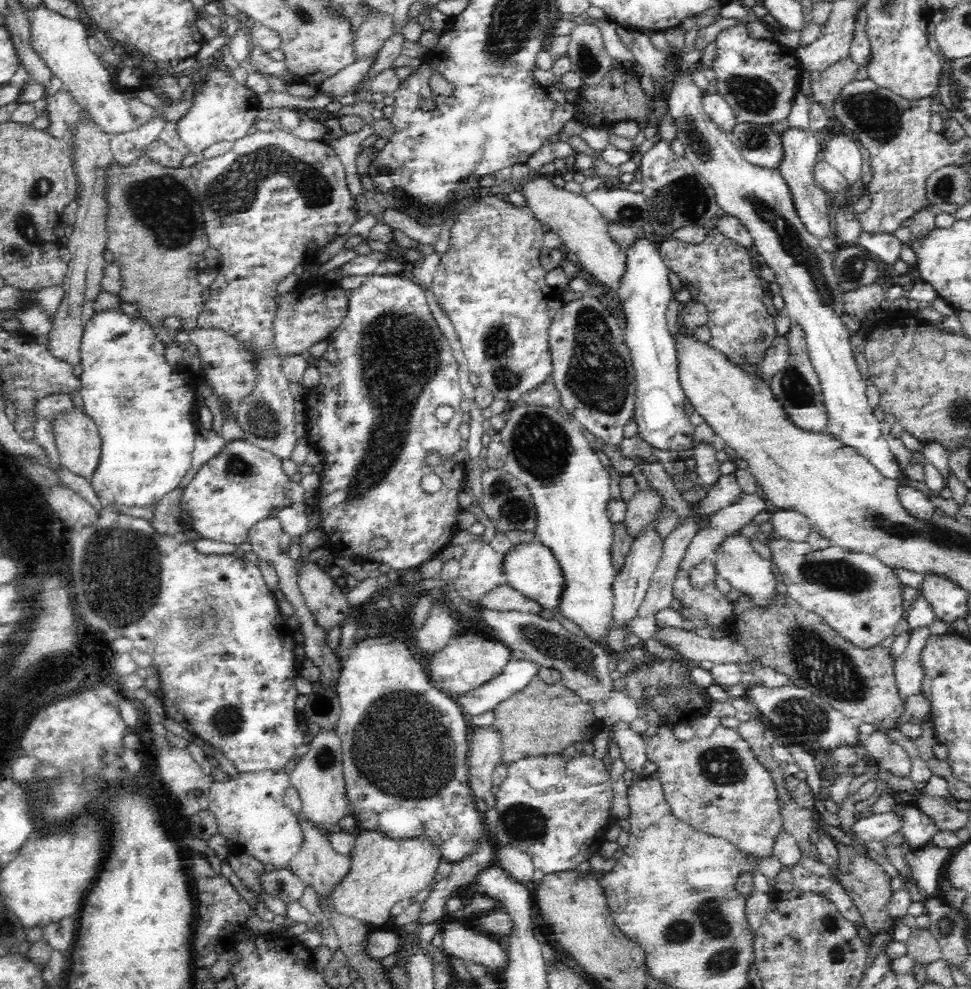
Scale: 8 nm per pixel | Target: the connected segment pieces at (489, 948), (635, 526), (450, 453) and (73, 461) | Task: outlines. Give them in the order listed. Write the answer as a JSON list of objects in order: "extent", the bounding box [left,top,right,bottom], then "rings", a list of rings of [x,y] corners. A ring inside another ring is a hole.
[{"extent":[439,921,508,972],"rings":[[[458,921],[442,923],[439,930],[443,937],[443,950],[450,957],[482,964],[492,972],[500,972],[508,966],[508,952],[496,937],[482,936]]]},{"extent":[624,486,663,538],"rings":[[[648,486],[634,494],[634,498],[627,502],[624,521],[633,538],[642,534],[642,530],[654,519],[656,510],[660,508],[663,501],[662,493],[656,487]]]},{"extent":[302,276,465,571],"rings":[[[365,276],[360,286],[349,291],[347,312],[336,330],[333,330],[327,338],[328,348],[320,358],[317,358],[318,363],[315,369],[320,374],[319,384],[309,388],[302,401],[306,405],[305,422],[309,445],[324,456],[324,462],[321,464],[322,472],[319,475],[320,487],[317,489],[318,505],[315,506],[316,510],[320,512],[320,524],[318,524],[317,530],[324,534],[323,547],[328,548],[334,558],[344,558],[348,562],[358,564],[370,560],[384,562],[396,571],[420,566],[424,561],[438,557],[440,552],[451,543],[454,534],[458,532],[457,516],[458,511],[462,509],[458,494],[465,485],[465,477],[462,468],[459,468],[454,462],[454,454],[460,450],[460,442],[463,441],[461,436],[464,431],[462,427],[463,411],[460,404],[464,400],[464,392],[460,388],[458,363],[452,355],[452,347],[446,340],[446,336],[438,329],[424,291],[413,280],[404,277]],[[440,406],[450,406],[455,409],[453,420],[447,424],[443,424],[435,416],[436,410]],[[432,453],[436,453],[442,458],[440,464],[430,466],[426,462],[426,458]],[[430,474],[438,475],[443,481],[440,490],[434,493],[427,493],[420,486],[421,479]],[[378,537],[388,540],[388,546],[384,550],[375,550],[370,546],[372,540]]]},{"extent":[50,407,101,479],"rings":[[[74,407],[54,415],[50,427],[60,465],[90,479],[101,455],[101,437],[95,422]]]}]

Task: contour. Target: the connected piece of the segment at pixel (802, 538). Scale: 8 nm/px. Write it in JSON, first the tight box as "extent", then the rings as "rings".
{"extent":[770,509,811,542],"rings":[[[777,509],[770,521],[774,526],[776,535],[792,542],[807,542],[811,528],[808,518],[802,513],[793,510]]]}

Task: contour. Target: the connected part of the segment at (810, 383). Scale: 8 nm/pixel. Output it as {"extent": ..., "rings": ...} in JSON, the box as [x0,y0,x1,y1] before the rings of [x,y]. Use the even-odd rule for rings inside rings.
{"extent":[768,323,828,434],"rings":[[[792,323],[789,333],[785,335],[788,341],[789,355],[782,370],[779,370],[768,383],[770,391],[776,396],[784,411],[788,413],[788,419],[797,428],[814,434],[822,434],[827,428],[828,414],[824,405],[822,390],[816,371],[809,361],[807,342],[800,327]]]}

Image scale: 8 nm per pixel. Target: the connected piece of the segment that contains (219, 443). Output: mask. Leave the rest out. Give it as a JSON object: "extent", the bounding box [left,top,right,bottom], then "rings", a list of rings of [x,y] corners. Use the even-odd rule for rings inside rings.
{"extent":[178,427,225,489],"rings":[[[198,427],[198,435],[196,436],[194,450],[192,451],[192,466],[180,481],[178,487],[183,489],[190,484],[194,474],[196,474],[196,470],[204,462],[208,462],[223,447],[224,443],[225,441],[220,436],[220,433]]]}

